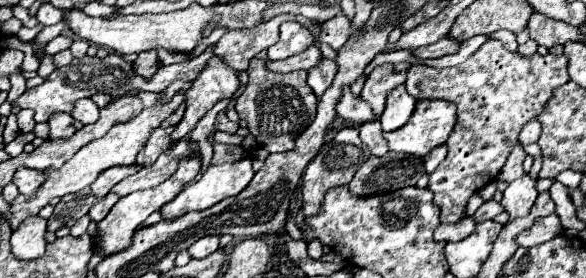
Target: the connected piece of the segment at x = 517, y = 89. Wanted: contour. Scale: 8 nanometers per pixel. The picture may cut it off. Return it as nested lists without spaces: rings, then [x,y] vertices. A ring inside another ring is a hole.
[[[488,39],[464,63],[448,69],[416,65],[408,71],[406,89],[416,99],[446,99],[458,107],[456,127],[450,133],[448,157],[430,175],[428,189],[434,193],[434,205],[440,207],[442,223],[456,223],[466,217],[470,195],[494,181],[502,171],[522,127],[540,115],[552,89],[568,81],[564,55],[524,57],[508,51],[500,41]]]

